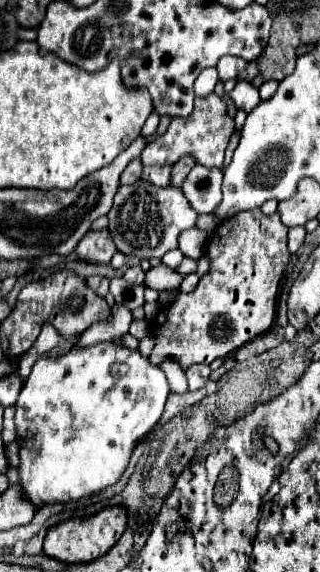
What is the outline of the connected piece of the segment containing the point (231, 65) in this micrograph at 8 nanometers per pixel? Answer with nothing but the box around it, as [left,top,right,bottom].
[216,55,248,81]

